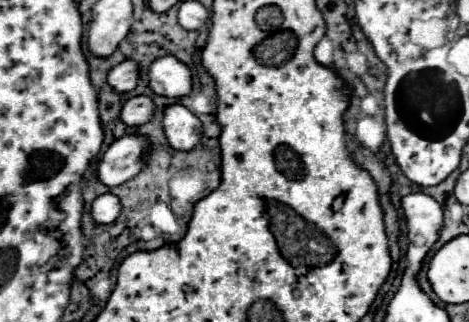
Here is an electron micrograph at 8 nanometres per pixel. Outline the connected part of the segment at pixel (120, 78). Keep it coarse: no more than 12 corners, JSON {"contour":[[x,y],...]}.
{"contour":[[123,60],[107,74],[107,84],[119,94],[131,92],[139,66]]}

